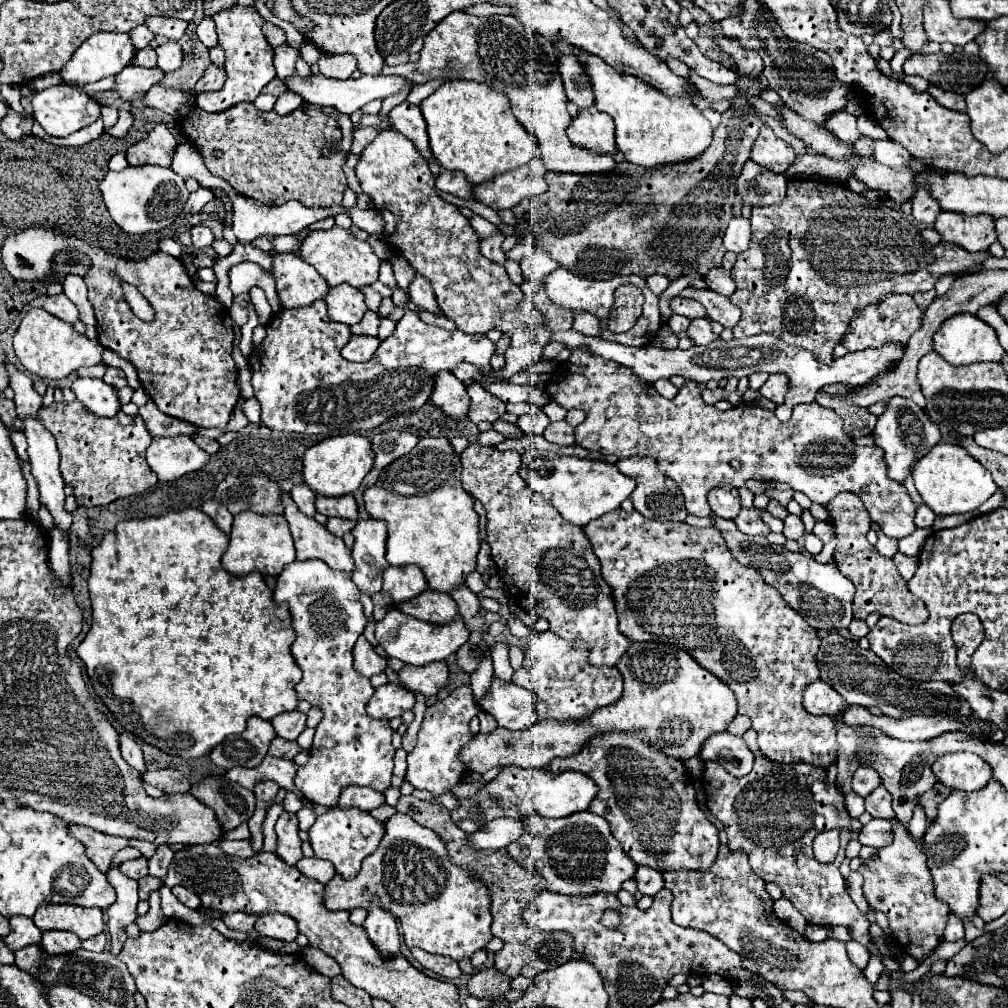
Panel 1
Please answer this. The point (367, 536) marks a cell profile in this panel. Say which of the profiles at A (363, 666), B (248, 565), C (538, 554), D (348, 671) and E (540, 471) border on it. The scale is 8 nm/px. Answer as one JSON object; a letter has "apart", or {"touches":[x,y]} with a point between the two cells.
{"A":"apart","B":"apart","C":"apart","D":{"touches":[354,583]},"E":"apart"}

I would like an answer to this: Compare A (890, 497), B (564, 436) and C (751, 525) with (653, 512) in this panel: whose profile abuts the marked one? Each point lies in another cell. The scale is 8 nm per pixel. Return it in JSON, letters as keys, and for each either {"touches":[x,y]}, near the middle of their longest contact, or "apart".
{"A":{"touches":[665,474]},"B":"apart","C":"apart"}

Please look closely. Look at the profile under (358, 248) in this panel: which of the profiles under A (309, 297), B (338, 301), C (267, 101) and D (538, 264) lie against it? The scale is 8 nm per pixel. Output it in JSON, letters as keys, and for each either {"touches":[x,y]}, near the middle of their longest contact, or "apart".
{"A":{"touches":[315,270]},"B":{"touches":[345,283]},"C":"apart","D":"apart"}

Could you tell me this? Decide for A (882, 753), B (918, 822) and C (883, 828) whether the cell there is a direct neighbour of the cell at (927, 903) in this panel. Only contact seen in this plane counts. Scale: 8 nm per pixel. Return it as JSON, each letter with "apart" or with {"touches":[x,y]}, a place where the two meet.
{"A":{"touches":[900,822]},"B":{"touches":[911,835]},"C":{"touches":[891,837]}}

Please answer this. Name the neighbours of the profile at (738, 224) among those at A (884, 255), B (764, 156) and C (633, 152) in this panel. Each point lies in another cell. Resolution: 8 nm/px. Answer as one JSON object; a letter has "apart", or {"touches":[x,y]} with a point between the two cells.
{"A":{"touches":[749,239]},"B":"apart","C":"apart"}

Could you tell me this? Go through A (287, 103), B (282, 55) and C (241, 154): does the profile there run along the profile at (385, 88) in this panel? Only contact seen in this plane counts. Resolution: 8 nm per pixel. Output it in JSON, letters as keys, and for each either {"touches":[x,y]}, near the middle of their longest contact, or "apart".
{"A":{"touches":[298,95]},"B":{"touches":[289,75]},"C":{"touches":[313,104]}}

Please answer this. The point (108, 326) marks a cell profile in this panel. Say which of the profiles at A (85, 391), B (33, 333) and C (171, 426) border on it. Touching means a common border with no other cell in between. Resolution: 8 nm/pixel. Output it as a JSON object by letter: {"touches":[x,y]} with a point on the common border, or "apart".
{"A":"apart","B":{"touches":[99,343]},"C":{"touches":[173,416]}}

